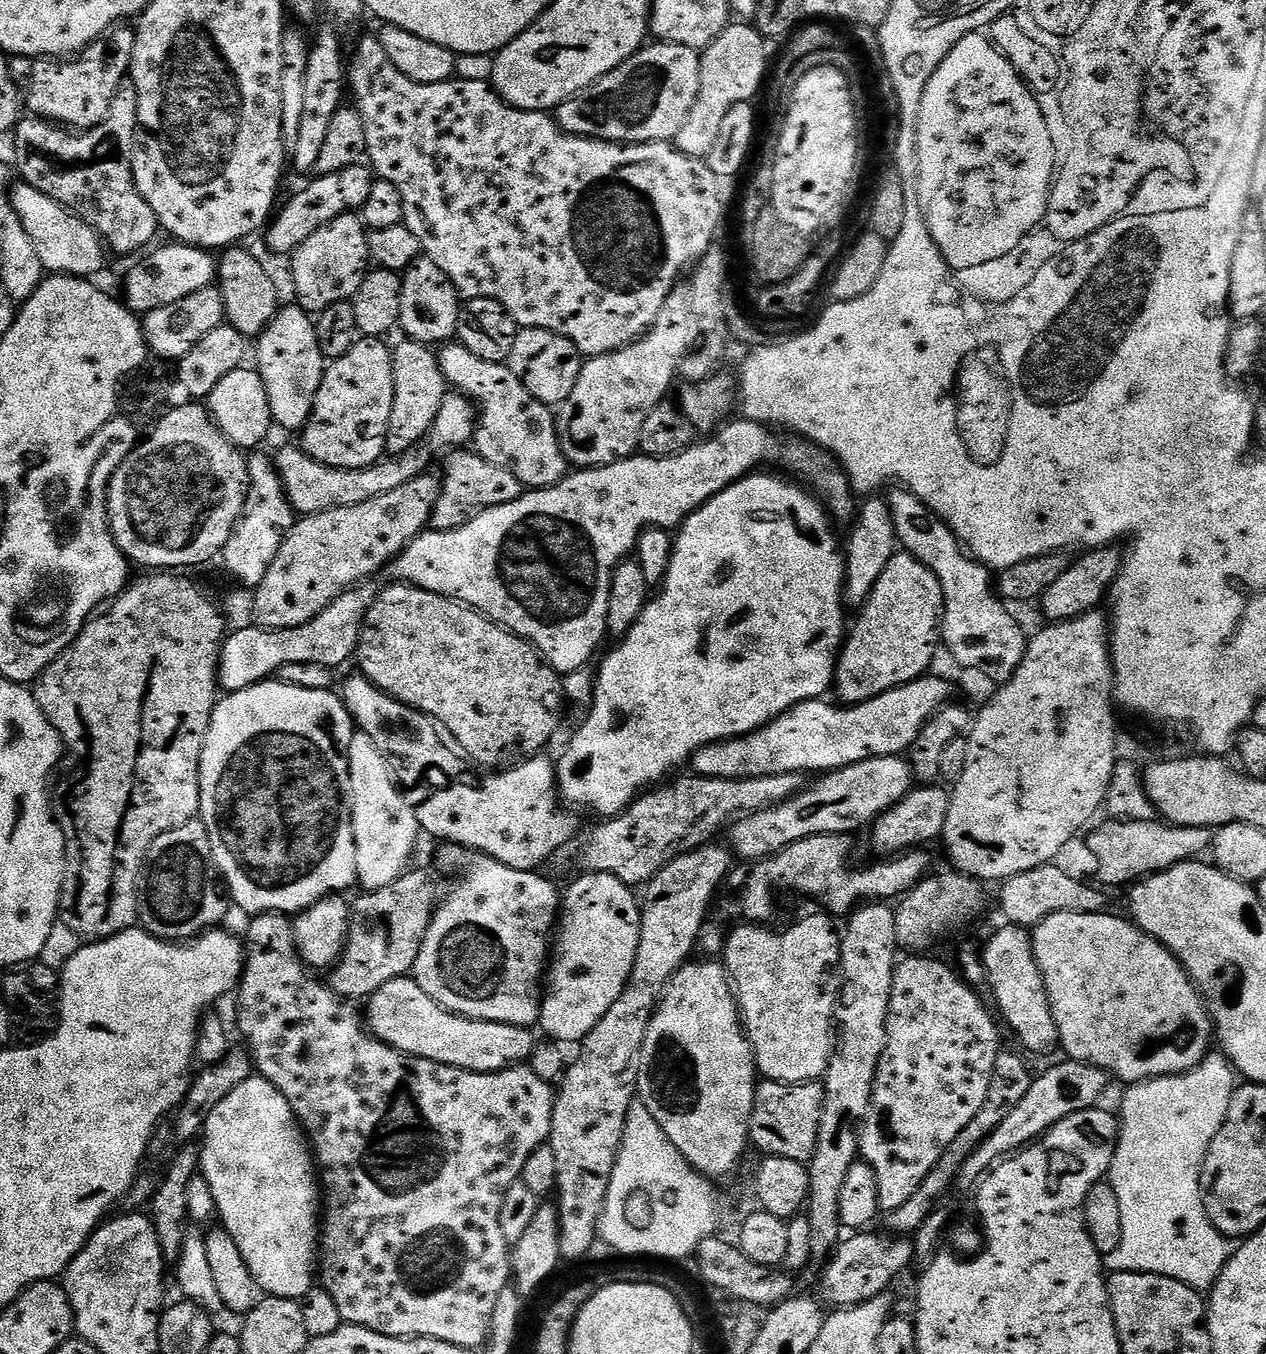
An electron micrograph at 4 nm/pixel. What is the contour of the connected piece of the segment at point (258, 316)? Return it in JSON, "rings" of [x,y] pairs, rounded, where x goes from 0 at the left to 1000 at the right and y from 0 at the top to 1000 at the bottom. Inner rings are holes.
{"rings":[[[184,182],[176,187],[172,192],[172,212],[175,217],[177,224],[177,235],[182,239],[185,244],[188,244],[194,250],[205,250],[212,239],[217,235],[223,222],[218,219],[218,210],[215,208],[215,204],[198,189],[196,186],[192,186],[192,182]]]}

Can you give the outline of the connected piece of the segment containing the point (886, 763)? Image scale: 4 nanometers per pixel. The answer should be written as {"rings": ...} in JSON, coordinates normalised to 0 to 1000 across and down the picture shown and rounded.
{"rings":[[[713,558],[697,558],[697,560],[687,560],[684,563],[672,564],[667,567],[662,567],[660,570],[652,570],[647,575],[637,580],[634,585],[630,588],[625,588],[621,592],[615,595],[608,595],[605,598],[599,598],[592,603],[585,603],[577,609],[578,623],[577,626],[585,636],[596,637],[604,635],[606,632],[615,631],[621,628],[627,622],[641,617],[649,616],[676,616],[679,612],[685,612],[697,600],[703,598],[709,592],[712,592],[722,581],[720,566]]]}

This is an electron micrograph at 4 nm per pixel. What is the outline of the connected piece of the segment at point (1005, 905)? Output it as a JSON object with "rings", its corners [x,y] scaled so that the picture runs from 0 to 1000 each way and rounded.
{"rings":[[[832,637],[824,638],[817,643],[810,643],[810,645],[799,647],[797,650],[792,651],[790,659],[790,671],[793,673],[793,679],[797,682],[804,682],[806,685],[814,686],[816,684],[822,682],[829,675],[836,674],[848,674],[848,675],[864,675],[865,674],[873,673],[876,669],[875,662],[871,655],[865,652],[859,653],[856,650],[852,650],[850,647],[846,647],[840,641],[836,641],[836,637]]]}

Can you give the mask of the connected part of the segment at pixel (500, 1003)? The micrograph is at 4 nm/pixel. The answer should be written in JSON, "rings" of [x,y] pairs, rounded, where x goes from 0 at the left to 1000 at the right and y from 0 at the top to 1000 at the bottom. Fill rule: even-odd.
{"rings":[[[353,622],[347,624],[348,630],[344,632],[344,638],[351,644],[364,644],[367,648],[360,653],[360,657],[354,662],[348,664],[344,668],[344,674],[341,676],[340,684],[336,687],[336,693],[333,696],[333,702],[330,702],[330,708],[327,710],[325,720],[351,744],[356,747],[361,747],[363,750],[370,750],[373,753],[386,753],[387,755],[397,755],[403,758],[419,760],[427,756],[427,739],[428,738],[428,725],[431,721],[431,713],[434,709],[434,692],[441,682],[441,674],[444,671],[444,659],[439,657],[431,648],[427,647],[426,643],[413,644],[406,643],[390,634],[387,634],[380,629],[374,629],[372,626],[367,626],[364,623]]]}

